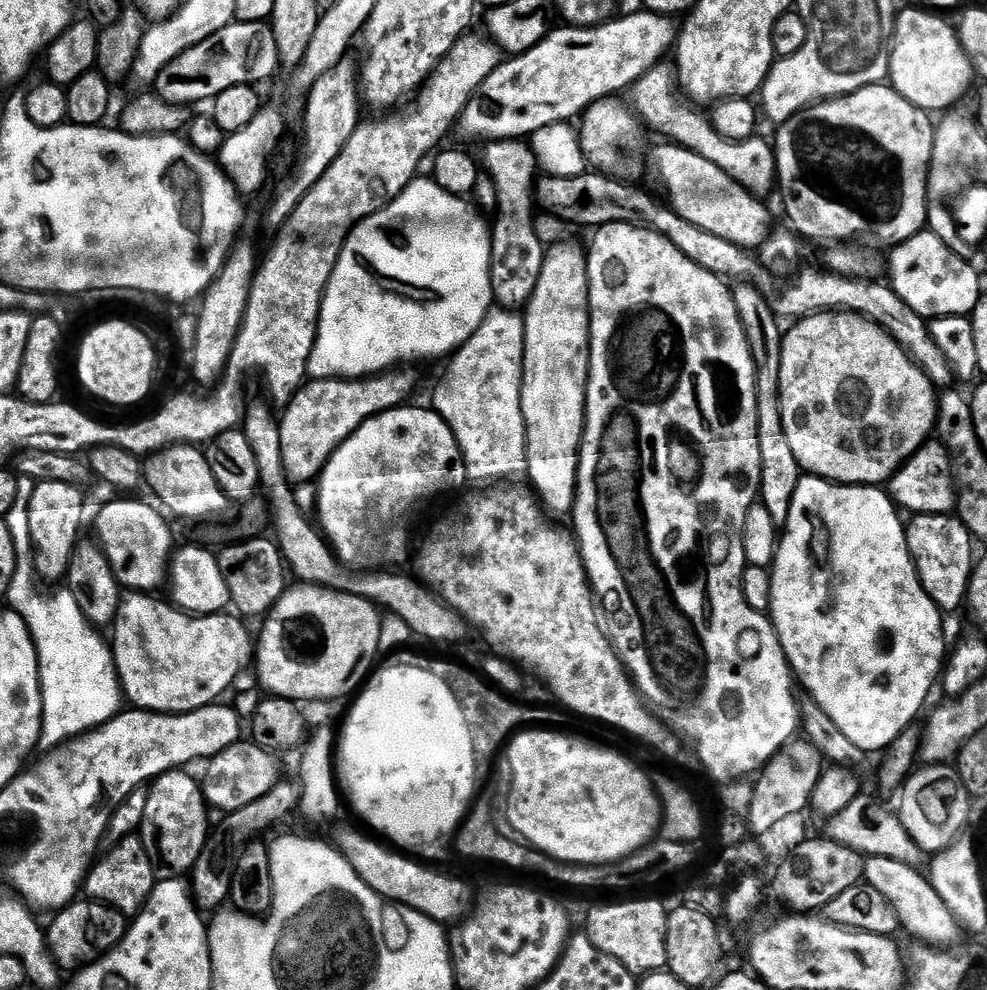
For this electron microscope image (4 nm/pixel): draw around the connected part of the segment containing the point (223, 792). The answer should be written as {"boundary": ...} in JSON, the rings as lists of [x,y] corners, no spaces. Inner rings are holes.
{"boundary":[[[241,742],[222,750],[222,754],[207,761],[208,768],[202,775],[204,799],[220,814],[227,814],[234,810],[242,810],[242,806],[250,806],[250,802],[258,802],[276,784],[281,783],[280,768],[276,765],[277,757],[271,752],[262,750],[251,742]]]}

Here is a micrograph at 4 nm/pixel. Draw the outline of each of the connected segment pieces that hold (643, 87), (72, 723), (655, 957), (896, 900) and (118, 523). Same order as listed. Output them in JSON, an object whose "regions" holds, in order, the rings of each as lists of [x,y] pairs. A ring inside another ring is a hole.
{"regions":[[[[653,70],[642,74],[638,81],[640,88],[640,112],[638,120],[652,132],[657,132],[665,141],[679,144],[680,147],[706,158],[706,162],[714,162],[722,174],[726,174],[734,182],[738,182],[751,196],[765,198],[778,184],[776,174],[776,149],[771,143],[763,140],[760,134],[751,136],[749,140],[727,140],[714,130],[711,119],[691,108],[693,105],[678,91],[678,80],[671,71]]],[[[27,539],[16,540],[16,569],[10,582],[6,600],[10,602],[11,611],[18,613],[26,622],[36,647],[36,657],[40,663],[40,693],[44,699],[44,720],[40,724],[39,747],[44,750],[55,750],[73,738],[79,738],[94,728],[105,724],[121,711],[122,689],[120,676],[116,672],[116,661],[112,659],[111,647],[106,643],[99,631],[78,610],[78,602],[74,602],[74,594],[67,590],[60,592],[36,592],[34,581],[34,553]]],[[[624,900],[621,904],[604,904],[588,916],[586,935],[602,954],[618,958],[633,974],[662,972],[667,969],[666,922],[669,909],[660,900]]],[[[869,856],[864,860],[863,879],[871,888],[878,890],[878,894],[882,894],[882,898],[886,898],[890,906],[894,906],[903,931],[908,931],[910,935],[916,936],[912,938],[929,946],[951,945],[955,941],[952,939],[955,938],[956,932],[958,933],[954,914],[950,914],[938,890],[934,890],[931,879],[921,874],[917,868],[911,868],[902,862],[894,862],[894,858]]],[[[112,500],[96,516],[95,539],[99,550],[108,560],[116,581],[125,589],[140,594],[156,590],[152,588],[158,587],[163,580],[165,583],[170,557],[174,552],[172,532],[167,524],[169,521],[165,513],[159,507],[156,508],[151,508],[148,504],[123,504],[120,500]]]]}

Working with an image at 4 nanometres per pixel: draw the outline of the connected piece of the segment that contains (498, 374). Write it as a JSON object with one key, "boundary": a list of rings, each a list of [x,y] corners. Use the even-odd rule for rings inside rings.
{"boundary":[[[493,306],[489,308],[486,318],[482,318],[482,326],[474,330],[474,334],[462,345],[451,353],[447,361],[448,369],[444,372],[444,377],[440,380],[440,385],[436,388],[436,393],[430,401],[431,407],[444,419],[446,426],[454,434],[458,446],[464,455],[466,470],[468,471],[469,481],[475,480],[512,480],[515,476],[523,477],[528,471],[528,453],[526,451],[528,443],[526,442],[526,429],[524,428],[524,415],[522,414],[522,386],[524,385],[524,318],[519,311],[511,308],[502,308]]]}

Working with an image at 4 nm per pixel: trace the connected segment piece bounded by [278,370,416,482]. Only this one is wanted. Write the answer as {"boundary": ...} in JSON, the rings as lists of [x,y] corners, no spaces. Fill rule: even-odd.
{"boundary":[[[389,370],[367,378],[354,380],[314,380],[309,379],[292,397],[291,404],[283,409],[284,417],[279,417],[282,438],[282,462],[288,471],[288,479],[293,482],[312,482],[319,477],[329,458],[370,418],[395,408],[405,407],[416,392],[416,376],[408,370]]]}

